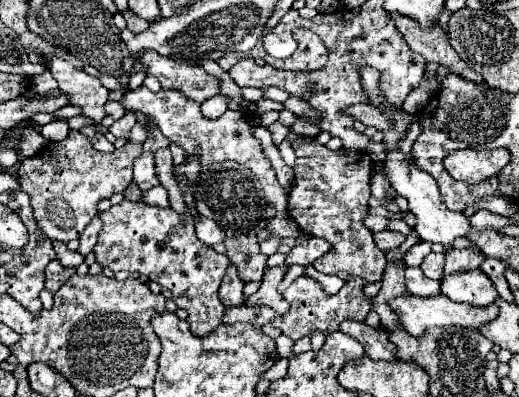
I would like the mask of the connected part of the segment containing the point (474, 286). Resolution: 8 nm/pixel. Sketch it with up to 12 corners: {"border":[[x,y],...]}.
{"border":[[480,269],[444,275],[442,293],[456,303],[492,305],[498,293]]}

